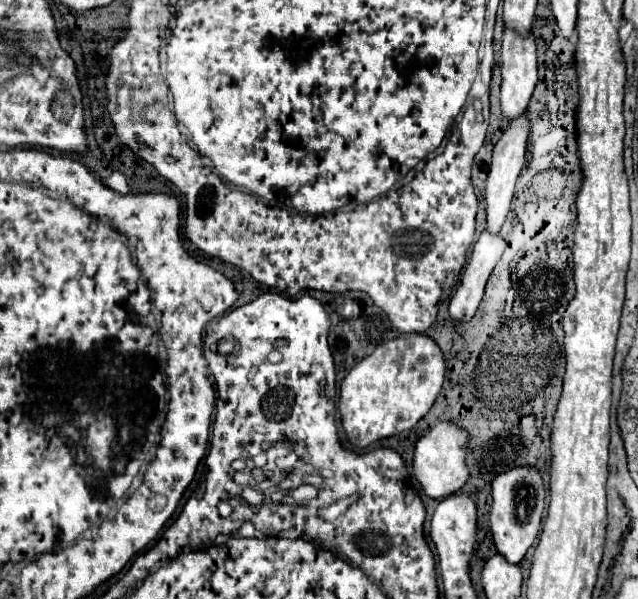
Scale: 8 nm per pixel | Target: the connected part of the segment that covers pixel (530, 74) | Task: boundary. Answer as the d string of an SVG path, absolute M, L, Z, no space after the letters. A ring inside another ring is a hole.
M505 27L503 31L503 47L501 47L501 111L507 119L521 115L531 99L531 93L537 83L537 55L535 55L535 37L519 35L517 31Z

